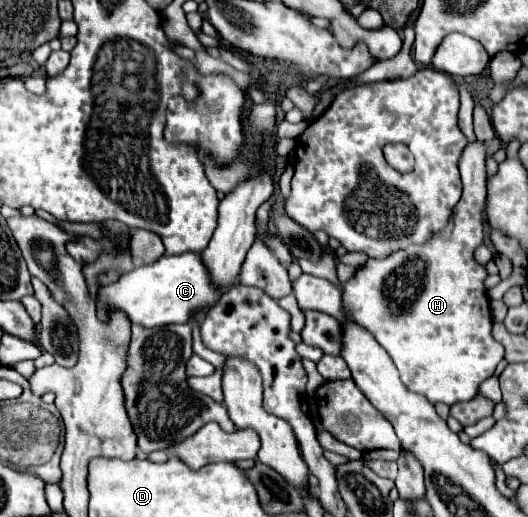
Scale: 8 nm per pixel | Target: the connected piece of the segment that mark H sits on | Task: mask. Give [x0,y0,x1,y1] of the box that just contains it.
[343,140,503,406]

